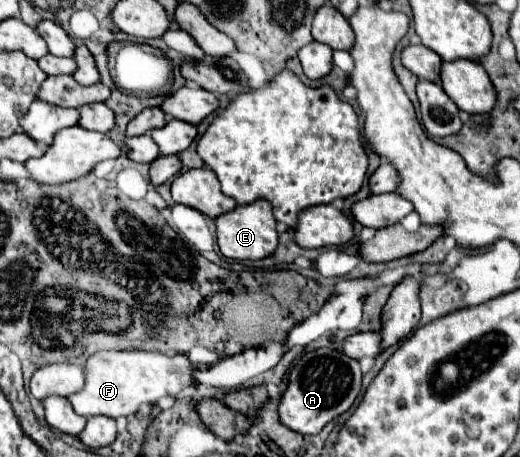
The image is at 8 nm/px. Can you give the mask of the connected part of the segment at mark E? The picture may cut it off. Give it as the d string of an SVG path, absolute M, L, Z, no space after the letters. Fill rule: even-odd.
M256 199L248 205L238 205L236 209L222 213L214 219L216 225L216 239L220 253L228 259L264 259L268 257L278 245L276 233L276 219L272 215L272 207L266 199Z

